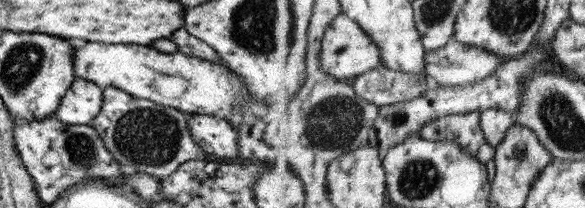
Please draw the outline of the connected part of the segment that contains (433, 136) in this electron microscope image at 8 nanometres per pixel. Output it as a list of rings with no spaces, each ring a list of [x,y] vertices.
[[[479,110],[447,115],[425,125],[419,135],[425,140],[454,140],[486,164],[494,160],[496,148],[487,142],[480,120]]]

